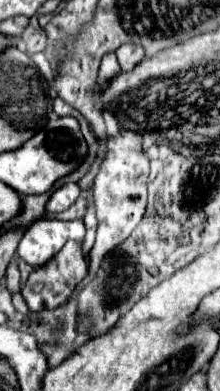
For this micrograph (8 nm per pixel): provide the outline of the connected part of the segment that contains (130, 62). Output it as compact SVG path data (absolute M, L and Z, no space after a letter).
M128 43L128 45L122 45L116 51L116 57L118 57L118 63L120 63L122 71L132 71L144 59L144 53L140 53L136 45Z

